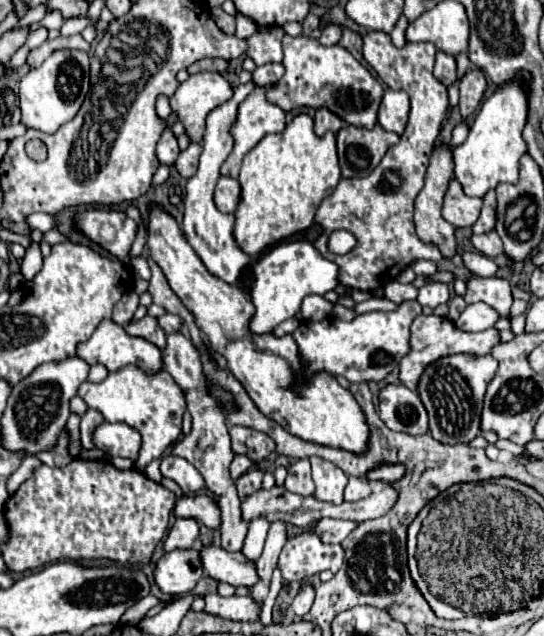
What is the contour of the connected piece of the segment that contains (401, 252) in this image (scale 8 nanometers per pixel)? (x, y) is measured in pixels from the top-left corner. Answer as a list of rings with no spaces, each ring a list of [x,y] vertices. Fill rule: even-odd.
[[[368,32],[364,36],[364,58],[366,62],[378,72],[378,76],[384,80],[384,84],[388,84],[392,90],[404,90],[410,96],[410,118],[408,118],[408,126],[404,130],[404,134],[400,136],[400,142],[390,146],[390,150],[386,152],[386,156],[382,158],[382,162],[374,168],[372,174],[368,174],[366,178],[342,178],[340,184],[336,186],[334,194],[324,198],[316,210],[314,220],[322,226],[322,234],[318,236],[318,240],[314,242],[314,248],[326,258],[332,260],[334,264],[338,264],[340,274],[338,274],[338,282],[346,288],[354,288],[354,290],[364,290],[364,292],[374,292],[384,288],[388,282],[396,280],[398,274],[404,270],[404,266],[410,266],[412,262],[424,258],[424,260],[442,260],[442,252],[438,250],[438,246],[434,244],[424,244],[416,230],[414,230],[414,198],[418,196],[418,192],[422,190],[422,182],[424,182],[424,174],[426,174],[426,166],[430,160],[430,154],[434,150],[436,138],[440,134],[440,124],[446,116],[448,110],[448,92],[446,86],[442,82],[438,82],[432,74],[434,70],[434,54],[436,48],[430,42],[418,42],[418,44],[406,44],[404,48],[396,48],[390,40],[388,34],[382,32]],[[332,230],[348,230],[356,236],[358,244],[352,252],[338,256],[332,254],[326,246],[328,236]]]

